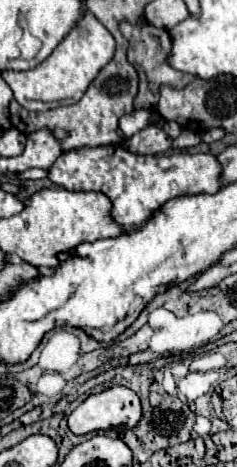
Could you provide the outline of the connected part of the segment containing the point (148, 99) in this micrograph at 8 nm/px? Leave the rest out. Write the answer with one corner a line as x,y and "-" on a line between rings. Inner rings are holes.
122,22
122,34
129,42
128,61
134,66
138,72
139,87
138,93
134,100
134,108
144,108
150,106
146,110
155,110
159,100
159,88
162,84
168,84
172,88
184,88
186,84
190,84
196,76
194,74
186,74
186,72
178,72
174,70
166,60
170,56
172,50
172,40
168,30
164,28
156,28
152,24
142,24
142,26
132,26
130,22

